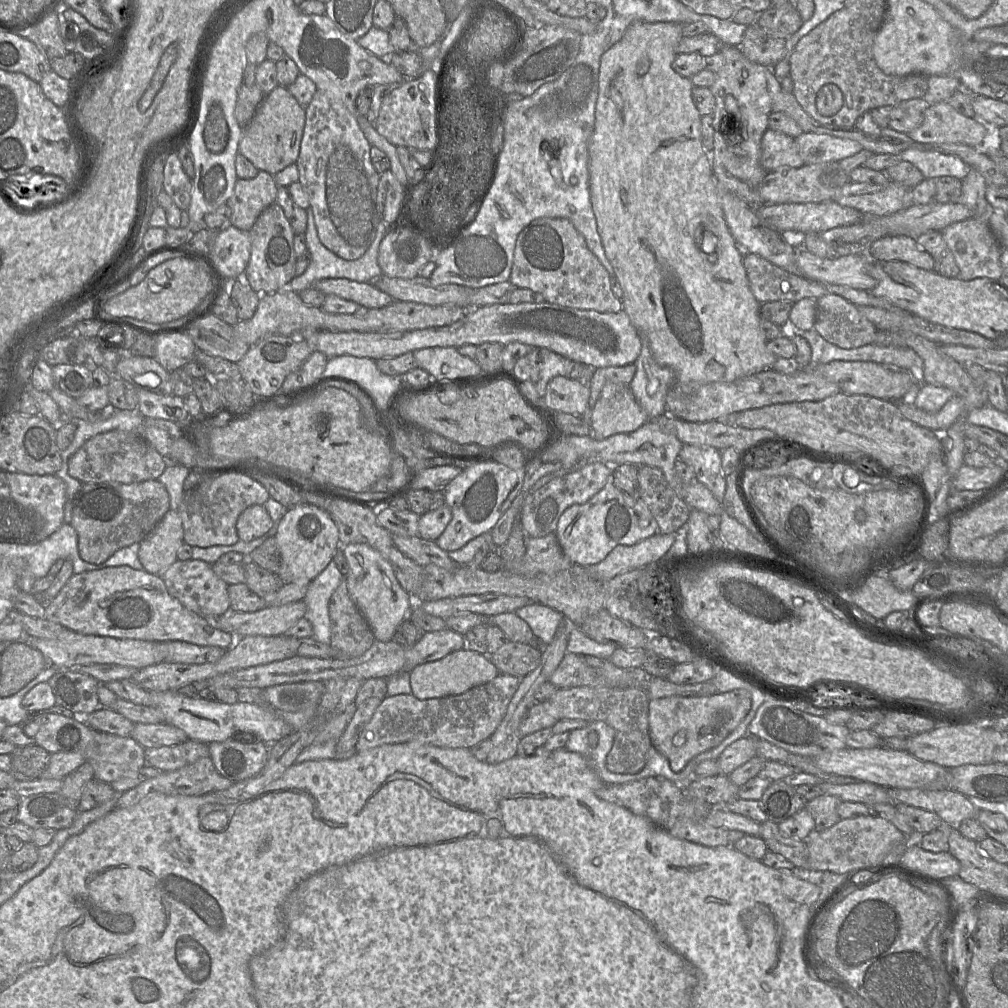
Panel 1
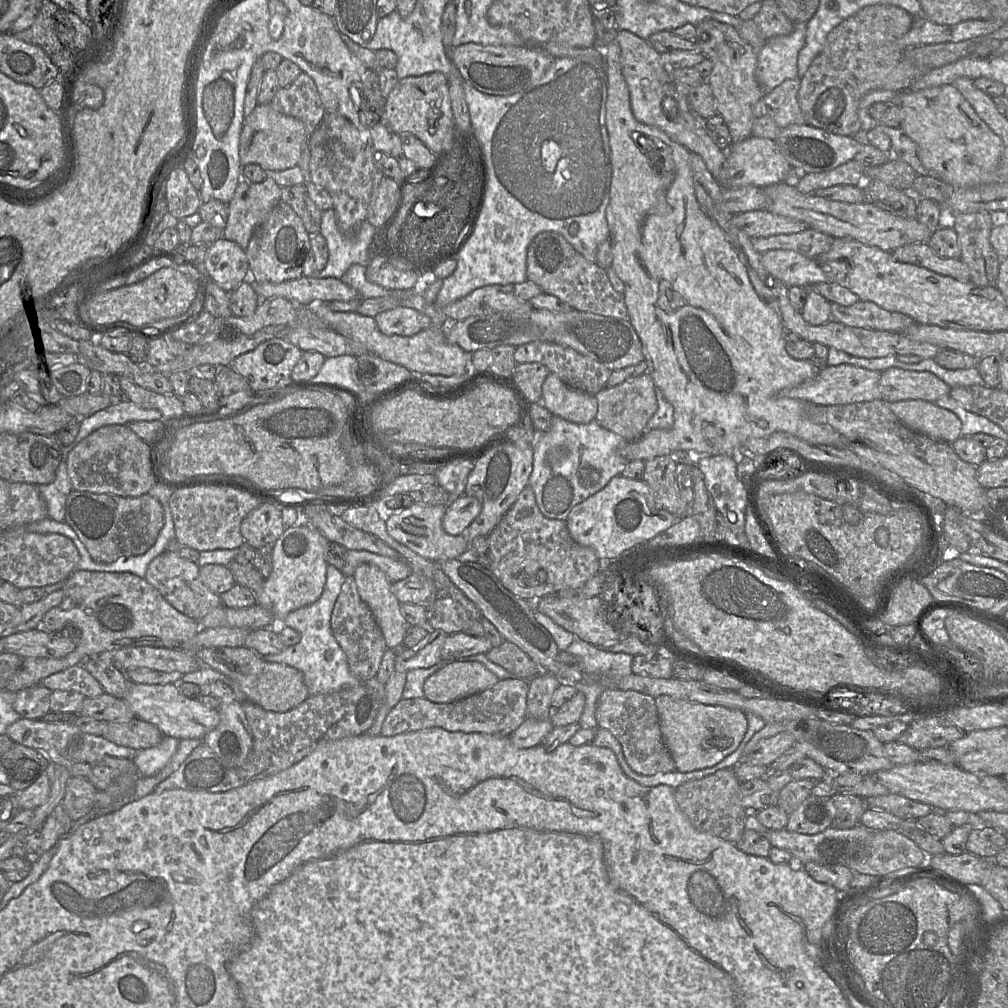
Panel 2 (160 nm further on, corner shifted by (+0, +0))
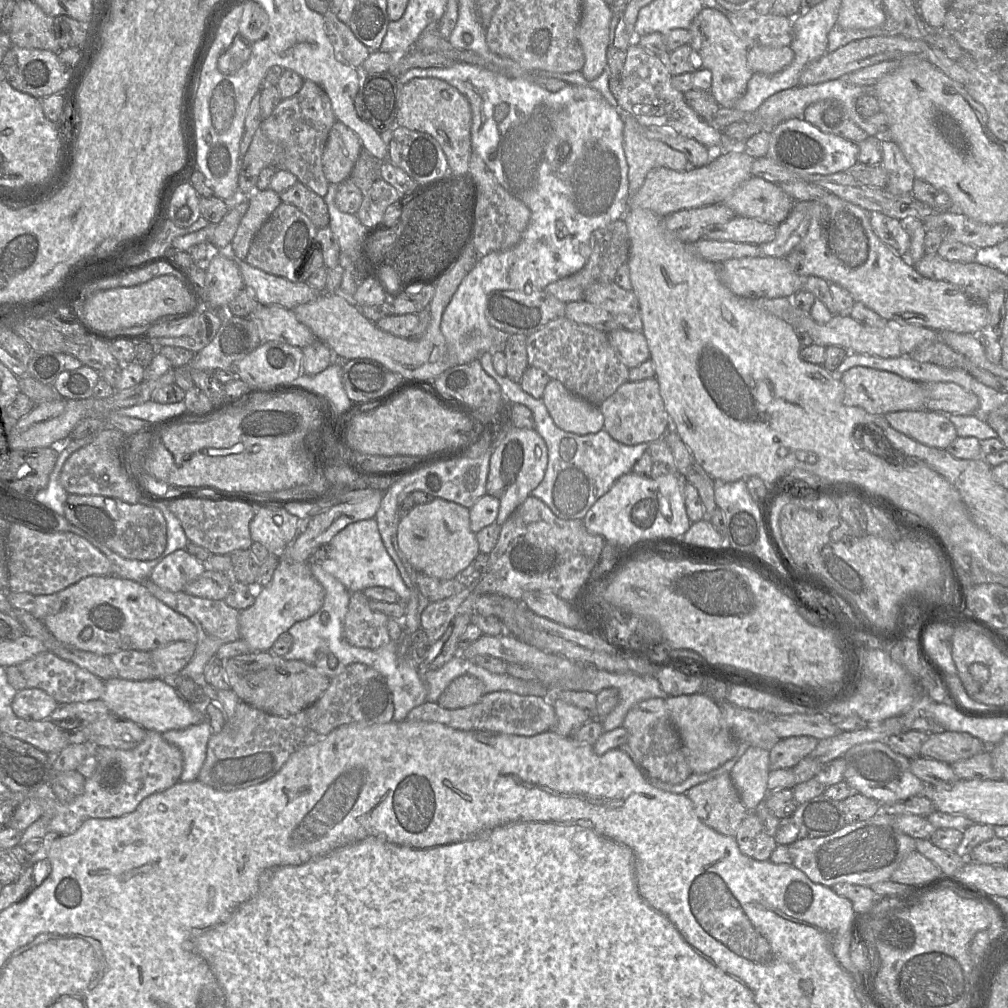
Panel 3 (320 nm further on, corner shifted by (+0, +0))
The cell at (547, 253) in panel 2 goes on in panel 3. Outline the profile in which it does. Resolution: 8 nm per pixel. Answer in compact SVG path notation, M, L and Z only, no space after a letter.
M614 281L595 283L585 290L583 301L606 310L622 328L642 333L639 302L632 290L624 290Z

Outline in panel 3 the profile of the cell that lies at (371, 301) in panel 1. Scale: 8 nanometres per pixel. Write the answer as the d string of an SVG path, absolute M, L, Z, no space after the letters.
M234 258L244 281L244 287L251 291L260 306L276 305L293 310L320 297L320 292L307 282L290 280L266 273L248 264L245 260Z

